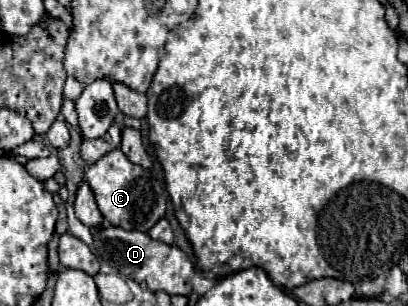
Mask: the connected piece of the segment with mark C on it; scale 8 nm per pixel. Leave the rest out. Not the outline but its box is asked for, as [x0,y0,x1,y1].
[84,149,166,231]

